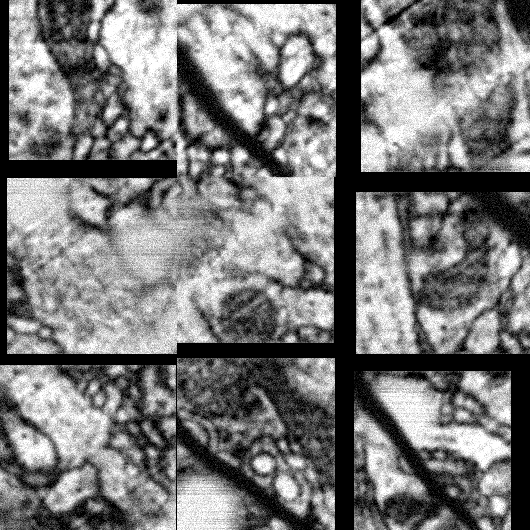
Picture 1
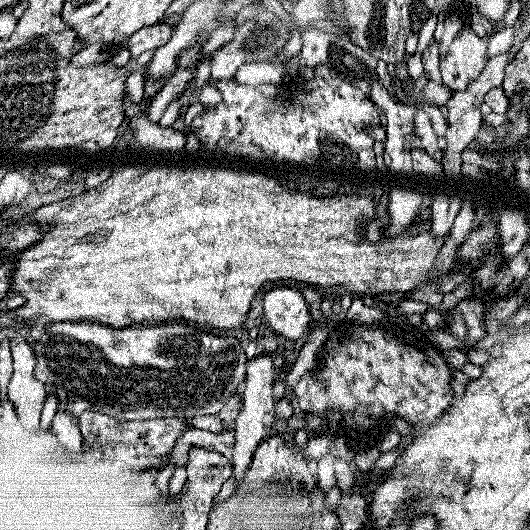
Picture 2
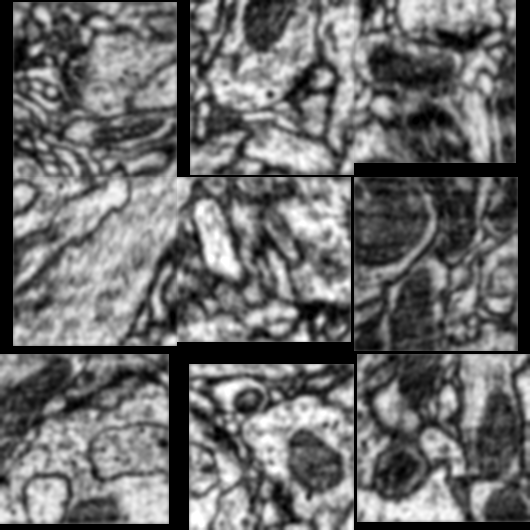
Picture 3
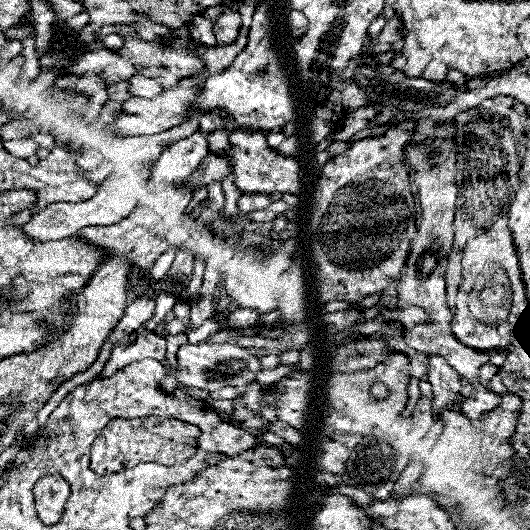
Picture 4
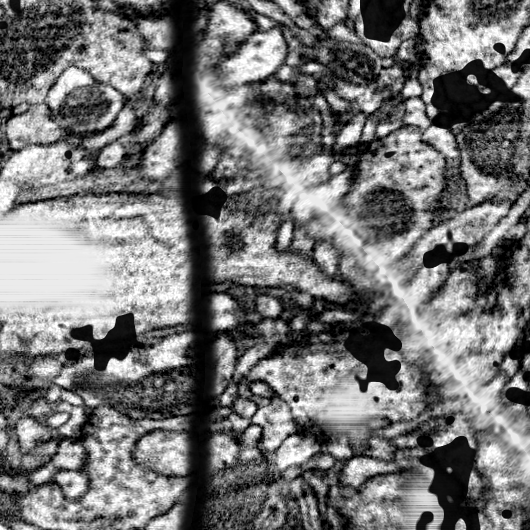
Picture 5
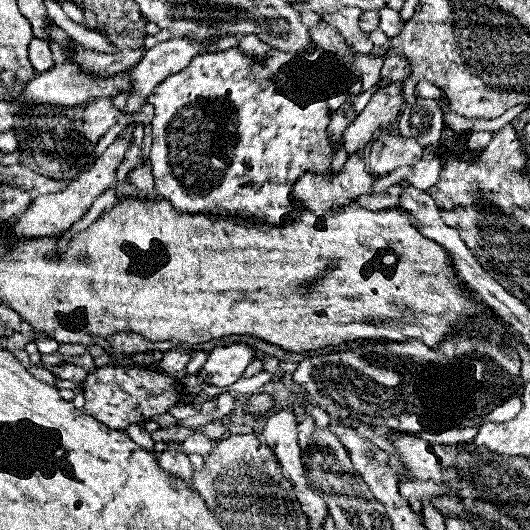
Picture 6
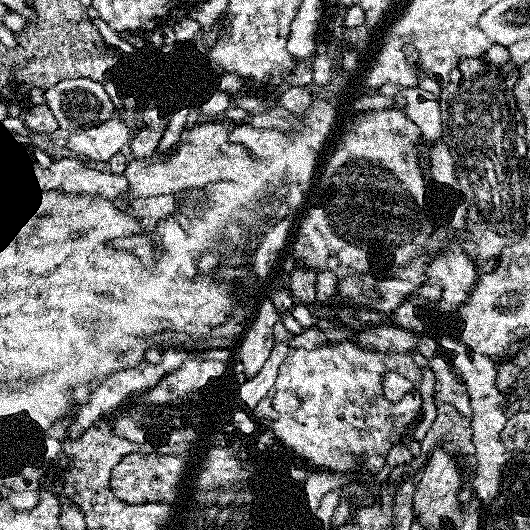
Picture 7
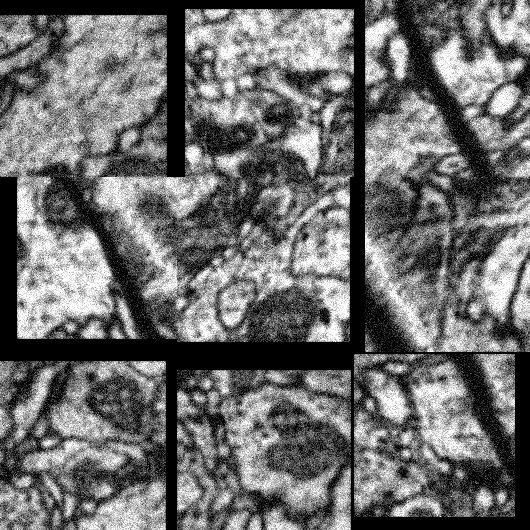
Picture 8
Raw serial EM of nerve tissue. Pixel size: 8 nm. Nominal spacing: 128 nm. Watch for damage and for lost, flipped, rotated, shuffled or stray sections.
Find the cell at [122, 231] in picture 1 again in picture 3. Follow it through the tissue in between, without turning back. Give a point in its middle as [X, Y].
[163, 93]

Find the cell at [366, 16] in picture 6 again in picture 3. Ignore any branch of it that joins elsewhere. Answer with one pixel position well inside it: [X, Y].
[205, 18]

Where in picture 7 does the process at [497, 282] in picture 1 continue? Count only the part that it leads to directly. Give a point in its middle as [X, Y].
[350, 419]

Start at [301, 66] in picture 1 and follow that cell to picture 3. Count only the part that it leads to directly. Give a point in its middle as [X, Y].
[215, 242]

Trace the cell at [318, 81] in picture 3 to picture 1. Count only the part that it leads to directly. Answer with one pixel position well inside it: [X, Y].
[475, 444]

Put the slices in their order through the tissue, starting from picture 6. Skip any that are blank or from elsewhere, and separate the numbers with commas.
6, 2, 5, 7, 4, 3, 8, 1

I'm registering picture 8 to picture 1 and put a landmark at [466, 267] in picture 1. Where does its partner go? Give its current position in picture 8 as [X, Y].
[274, 450]

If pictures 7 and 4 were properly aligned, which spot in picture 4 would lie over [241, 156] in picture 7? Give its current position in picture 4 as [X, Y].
[263, 170]

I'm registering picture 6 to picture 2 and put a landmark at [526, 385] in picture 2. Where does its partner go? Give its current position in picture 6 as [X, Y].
[9, 404]

